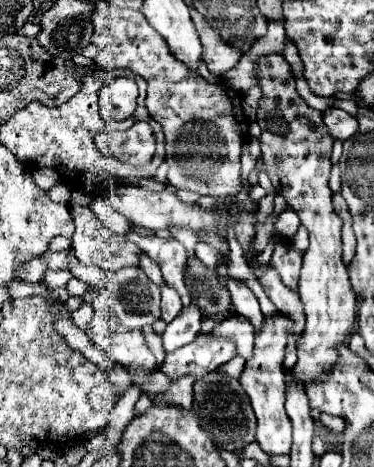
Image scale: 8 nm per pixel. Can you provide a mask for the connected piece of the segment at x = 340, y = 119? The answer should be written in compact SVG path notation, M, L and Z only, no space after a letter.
M329 108L325 114L323 114L323 122L331 134L333 140L349 140L355 132L357 132L357 122L355 122L355 116L347 114L345 110L339 110L339 108Z

